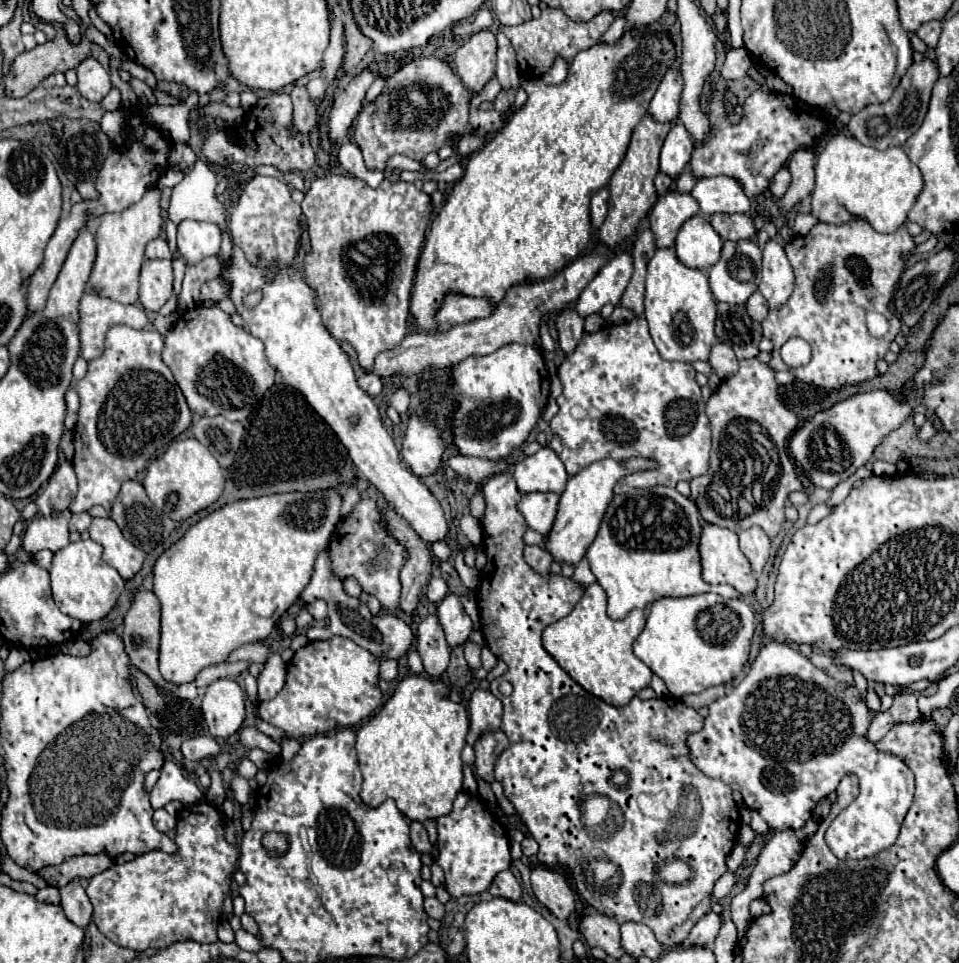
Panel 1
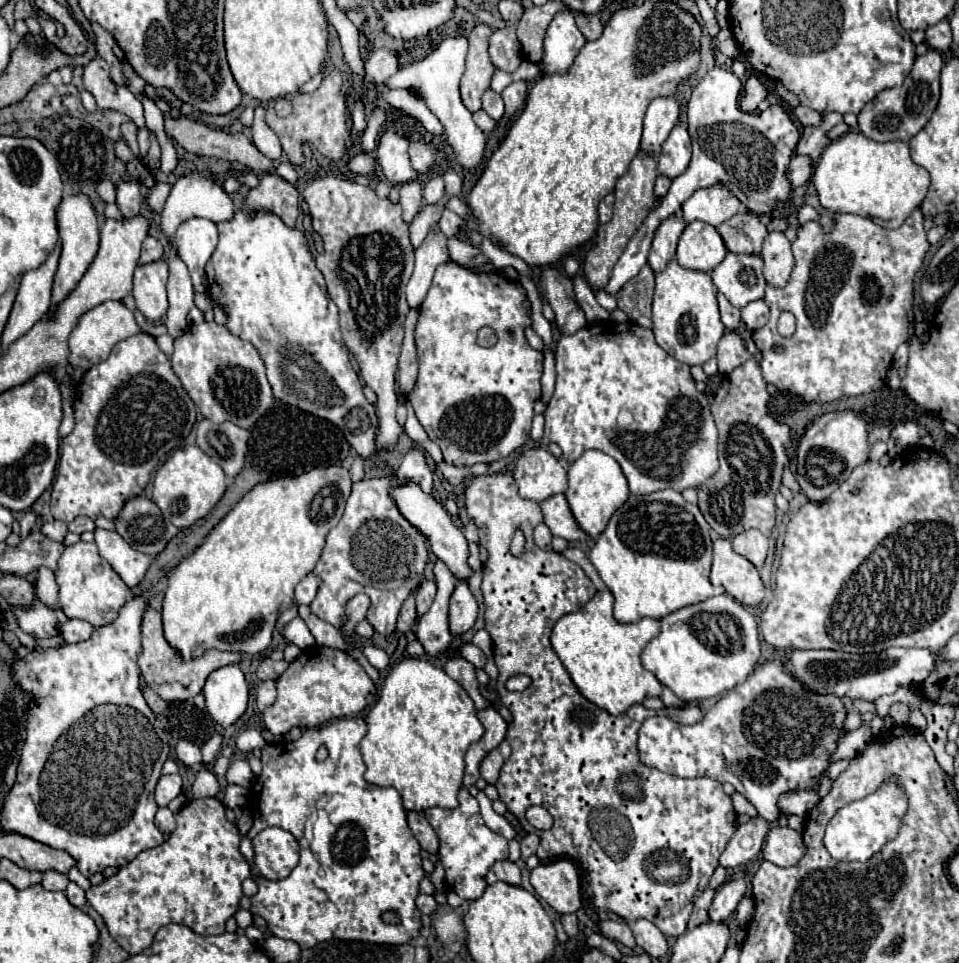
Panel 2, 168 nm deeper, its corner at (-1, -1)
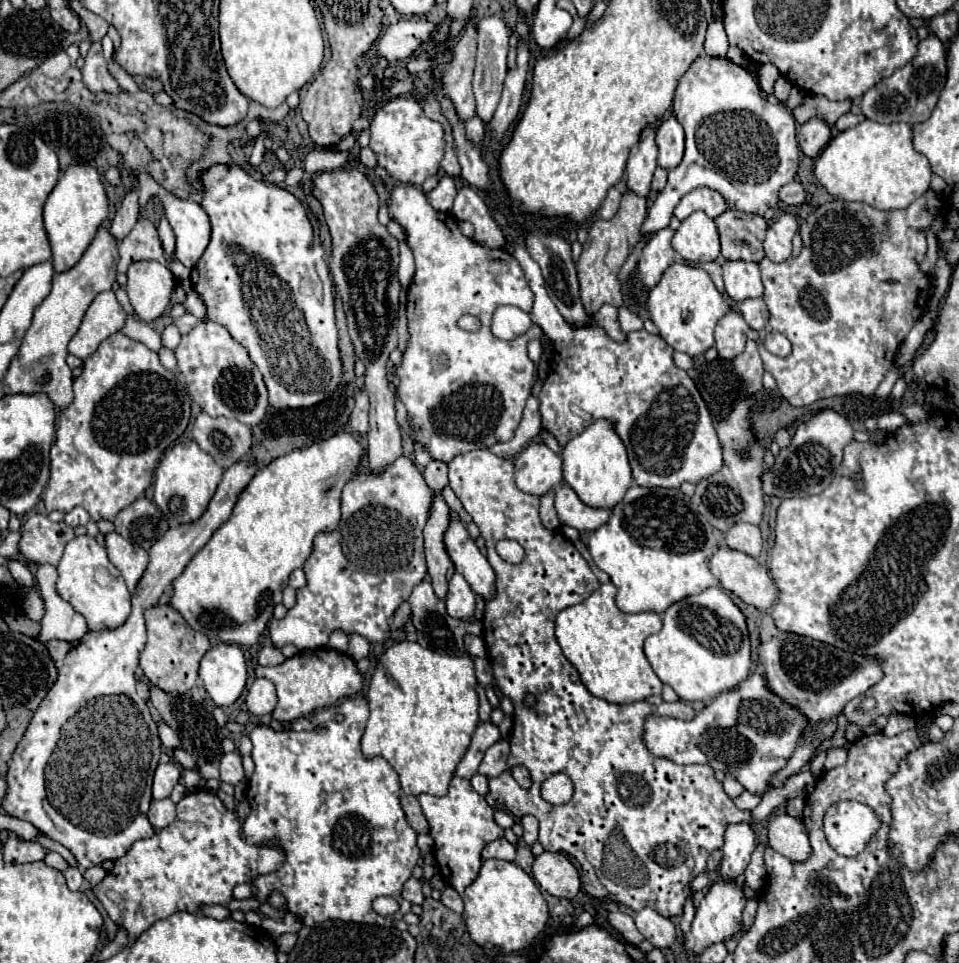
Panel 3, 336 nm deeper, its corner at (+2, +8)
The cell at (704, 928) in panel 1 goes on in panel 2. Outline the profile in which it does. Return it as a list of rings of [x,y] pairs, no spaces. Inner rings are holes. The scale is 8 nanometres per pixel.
[[[734,875],[732,881],[724,883],[718,889],[718,893],[708,909],[708,919],[716,921],[716,923],[730,919],[730,915],[736,911],[736,905],[740,903],[740,899],[744,895],[746,895],[746,881],[744,881],[744,877]]]

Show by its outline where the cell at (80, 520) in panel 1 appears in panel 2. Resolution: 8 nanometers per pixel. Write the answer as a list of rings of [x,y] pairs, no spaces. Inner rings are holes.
[[[76,517],[72,523],[68,523],[68,529],[72,531],[72,533],[84,533],[84,531],[94,531],[94,521],[90,519],[90,517]]]

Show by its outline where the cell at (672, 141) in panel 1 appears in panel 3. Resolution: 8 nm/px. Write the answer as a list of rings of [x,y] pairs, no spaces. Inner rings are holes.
[[[667,116],[661,122],[661,126],[657,128],[655,142],[659,150],[657,164],[665,170],[675,168],[683,158],[683,128],[675,120],[675,116]]]

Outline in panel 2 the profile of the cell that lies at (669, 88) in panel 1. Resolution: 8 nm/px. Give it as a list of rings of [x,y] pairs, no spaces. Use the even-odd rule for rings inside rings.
[[[674,95],[670,97],[656,97],[644,117],[644,133],[642,133],[642,151],[652,155],[660,153],[660,145],[670,135],[672,127],[678,123],[680,103]]]

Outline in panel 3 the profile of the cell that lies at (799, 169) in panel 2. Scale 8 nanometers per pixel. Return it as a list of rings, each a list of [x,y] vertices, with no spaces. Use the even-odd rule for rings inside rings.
[[[815,116],[801,126],[797,140],[799,140],[803,154],[809,158],[815,158],[831,140],[831,126],[827,124],[825,118]]]

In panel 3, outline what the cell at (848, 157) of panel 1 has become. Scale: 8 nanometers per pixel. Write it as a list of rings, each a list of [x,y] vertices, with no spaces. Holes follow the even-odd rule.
[[[863,120],[855,128],[839,132],[815,160],[815,178],[829,194],[845,202],[865,202],[879,210],[907,208],[929,190],[931,164],[913,150],[913,130],[905,122],[879,124]]]

